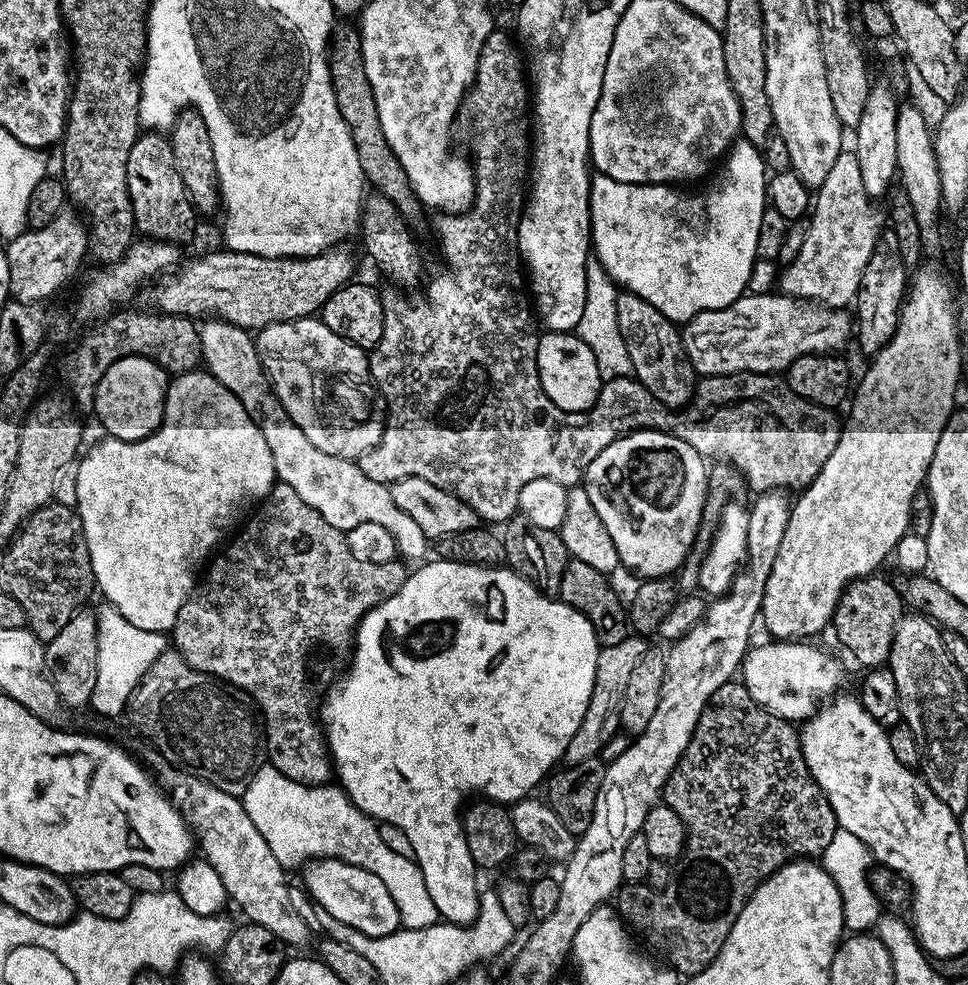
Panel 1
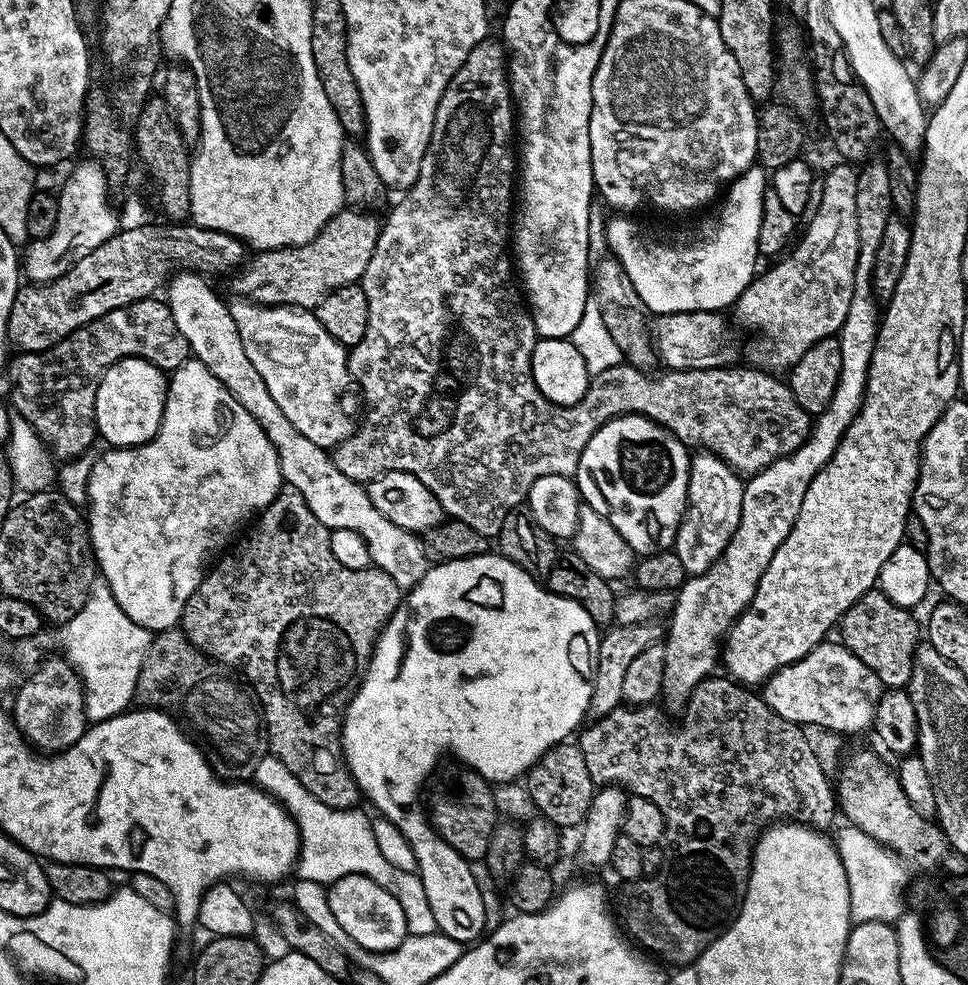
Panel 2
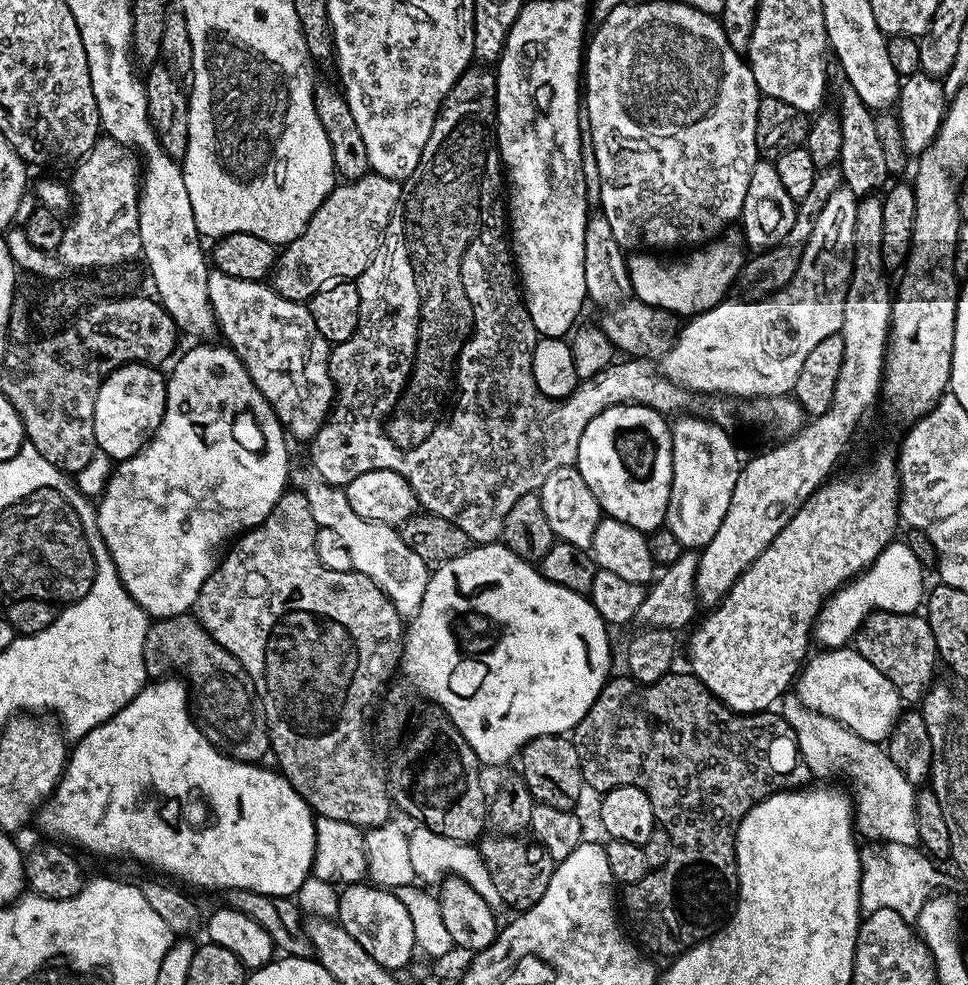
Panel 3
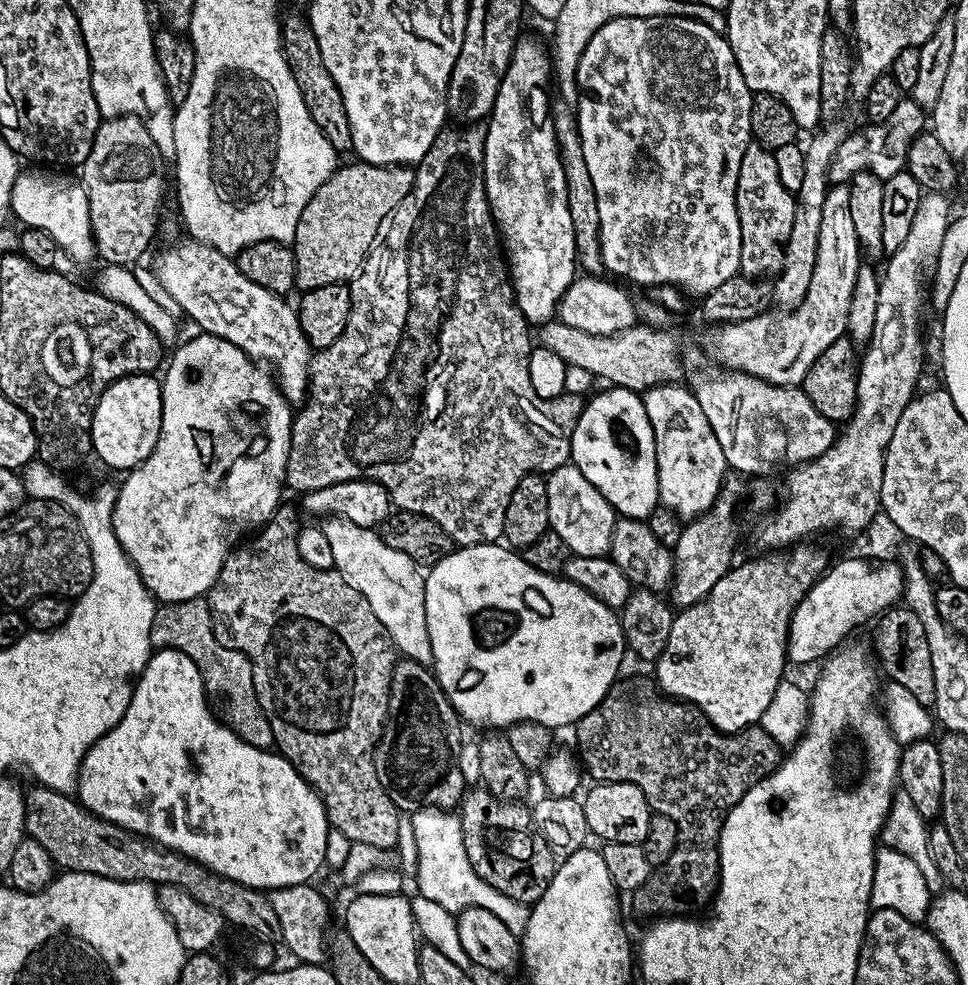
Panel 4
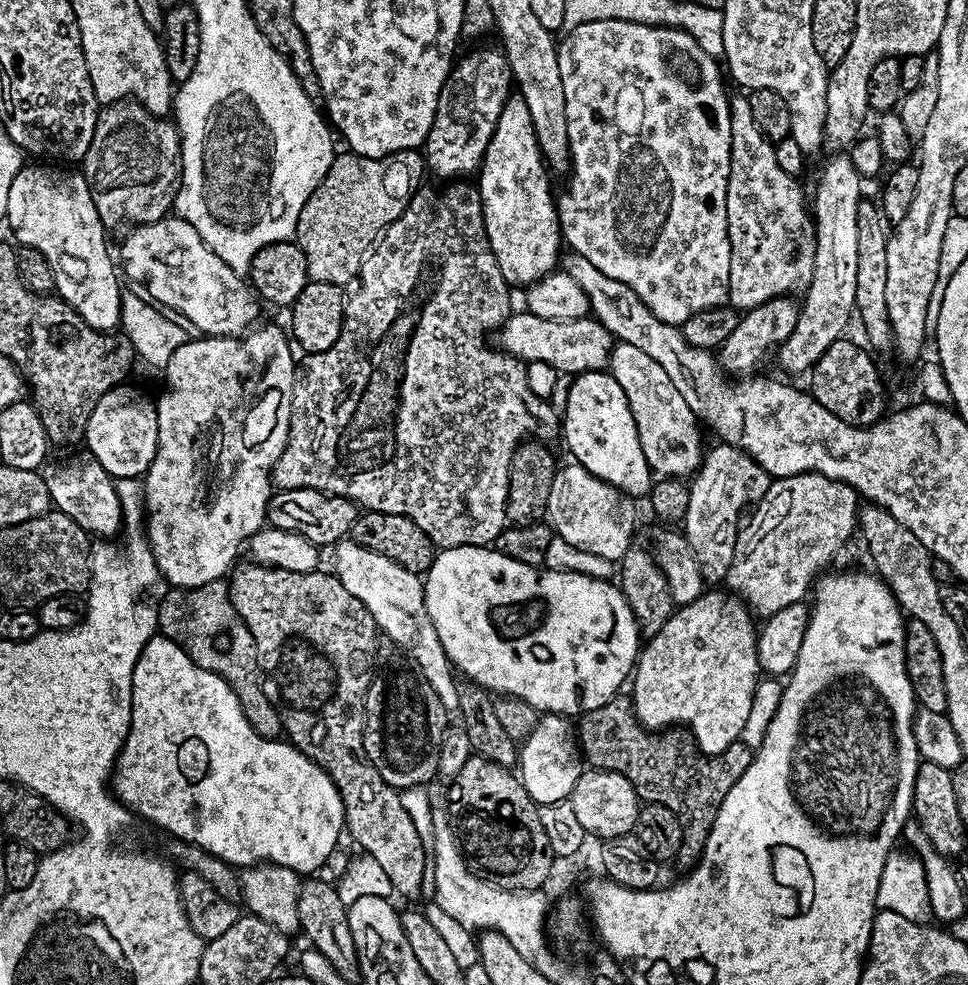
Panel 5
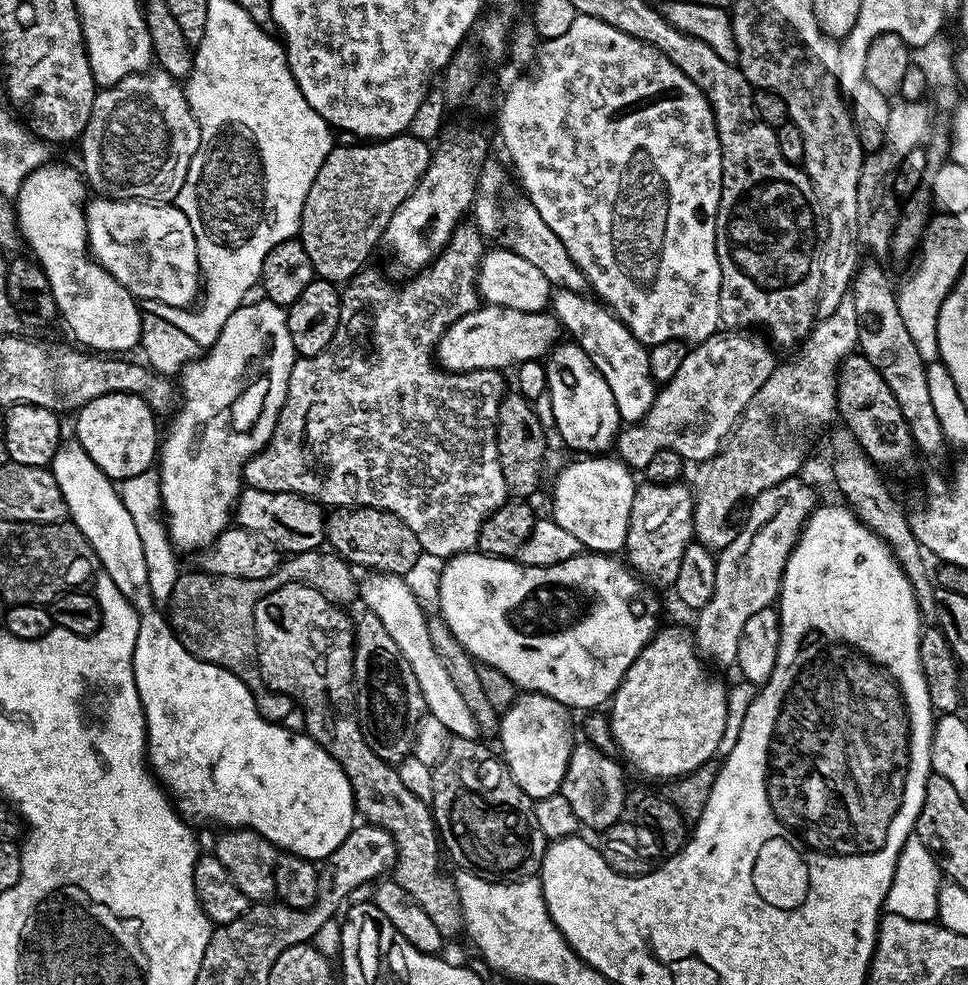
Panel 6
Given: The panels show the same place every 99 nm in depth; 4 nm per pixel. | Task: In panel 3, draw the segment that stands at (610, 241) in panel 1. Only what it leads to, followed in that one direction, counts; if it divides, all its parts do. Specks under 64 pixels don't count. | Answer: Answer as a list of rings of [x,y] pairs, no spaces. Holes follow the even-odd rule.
[[[717,238],[701,250],[689,251],[692,252],[689,256],[672,260],[669,264],[663,264],[656,254],[629,255],[628,277],[635,299],[655,308],[665,308],[666,311],[677,313],[684,318],[691,318],[697,312],[705,312],[719,304],[729,295],[728,287],[734,282],[737,283],[746,261],[745,249],[739,243],[736,245],[734,241],[724,239]]]

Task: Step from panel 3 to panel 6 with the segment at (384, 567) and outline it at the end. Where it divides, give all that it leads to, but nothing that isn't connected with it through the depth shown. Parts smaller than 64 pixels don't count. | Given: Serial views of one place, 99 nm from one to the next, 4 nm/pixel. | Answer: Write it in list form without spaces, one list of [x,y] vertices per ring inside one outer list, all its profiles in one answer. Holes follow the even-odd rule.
[[[372,572],[365,576],[368,577],[361,579],[358,584],[359,599],[364,599],[363,607],[373,612],[382,626],[386,626],[386,634],[398,642],[402,658],[410,662],[410,670],[414,670],[414,678],[418,678],[418,690],[422,690],[424,695],[427,715],[438,718],[453,737],[462,740],[477,739],[481,735],[480,727],[474,722],[474,714],[470,714],[462,694],[458,694],[454,682],[450,682],[450,674],[446,674],[446,666],[442,666],[442,658],[438,658],[434,642],[430,642],[429,617],[424,616],[425,609],[411,593],[405,577],[388,576],[384,572]]]

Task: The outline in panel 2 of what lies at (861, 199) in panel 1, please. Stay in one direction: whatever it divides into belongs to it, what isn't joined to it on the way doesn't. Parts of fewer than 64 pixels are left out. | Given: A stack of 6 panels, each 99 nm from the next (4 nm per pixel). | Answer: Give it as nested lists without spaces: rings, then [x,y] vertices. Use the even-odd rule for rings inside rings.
[[[847,162],[837,165],[824,176],[824,193],[818,196],[820,209],[809,222],[800,245],[793,247],[773,268],[765,272],[763,269],[734,305],[741,326],[756,335],[751,363],[761,369],[792,368],[814,342],[836,336],[842,322],[846,322],[860,253],[858,218],[854,210],[857,169]]]

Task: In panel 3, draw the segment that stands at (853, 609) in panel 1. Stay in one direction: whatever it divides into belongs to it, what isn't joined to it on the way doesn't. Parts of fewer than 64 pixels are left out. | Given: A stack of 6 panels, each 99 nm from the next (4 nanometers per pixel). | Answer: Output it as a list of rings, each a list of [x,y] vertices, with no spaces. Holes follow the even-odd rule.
[[[872,612],[862,622],[854,637],[856,651],[874,666],[882,670],[886,678],[898,690],[901,701],[908,706],[916,706],[923,701],[934,683],[932,675],[936,672],[938,657],[934,634],[923,615],[910,612]]]

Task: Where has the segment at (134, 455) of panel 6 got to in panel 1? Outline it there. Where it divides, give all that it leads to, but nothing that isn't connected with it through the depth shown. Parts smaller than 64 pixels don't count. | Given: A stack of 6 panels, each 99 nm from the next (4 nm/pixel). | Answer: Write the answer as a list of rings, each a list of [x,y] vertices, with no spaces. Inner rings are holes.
[[[124,356],[106,374],[102,374],[102,382],[98,382],[94,413],[100,419],[100,424],[105,428],[109,437],[118,440],[145,440],[151,432],[160,427],[160,421],[164,418],[164,395],[168,392],[170,383],[169,373],[159,368],[153,360],[147,360],[141,356]]]

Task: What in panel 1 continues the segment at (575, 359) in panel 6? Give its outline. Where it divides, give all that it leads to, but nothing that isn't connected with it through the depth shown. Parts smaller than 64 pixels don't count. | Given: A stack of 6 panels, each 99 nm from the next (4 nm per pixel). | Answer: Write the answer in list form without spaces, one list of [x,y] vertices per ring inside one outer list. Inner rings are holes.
[[[649,428],[618,437],[614,442],[610,442],[610,446],[606,446],[606,450],[602,450],[602,454],[598,454],[598,458],[594,458],[594,462],[590,462],[590,466],[584,472],[582,486],[590,494],[590,502],[594,502],[594,510],[598,510],[598,518],[602,518],[602,526],[606,526],[606,534],[610,534],[620,555],[620,563],[625,569],[628,567],[630,571],[637,572],[637,577],[640,578],[671,577],[688,559],[700,532],[700,521],[704,518],[704,501],[708,498],[710,487],[710,472],[707,467],[704,469],[704,464],[705,457],[699,456],[690,446],[686,446],[686,442],[668,432],[655,432]]]

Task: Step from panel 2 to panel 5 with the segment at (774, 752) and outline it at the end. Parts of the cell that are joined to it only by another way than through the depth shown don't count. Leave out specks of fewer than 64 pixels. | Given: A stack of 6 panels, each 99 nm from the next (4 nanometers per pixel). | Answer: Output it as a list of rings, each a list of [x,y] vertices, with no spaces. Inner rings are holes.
[[[617,694],[610,702],[606,702],[601,708],[595,708],[585,712],[578,720],[578,743],[583,759],[591,767],[599,768],[602,772],[617,772],[625,776],[634,786],[636,795],[644,804],[657,804],[666,806],[666,810],[674,810],[674,814],[680,820],[680,851],[678,861],[684,870],[691,869],[704,853],[704,843],[709,830],[714,826],[716,809],[730,794],[730,786],[738,782],[738,778],[748,768],[748,763],[753,758],[753,753],[743,742],[731,744],[726,751],[707,761],[704,772],[696,772],[696,756],[698,749],[696,739],[692,733],[683,726],[673,726],[663,730],[649,730],[640,723],[636,711],[632,708],[631,699],[627,695]]]

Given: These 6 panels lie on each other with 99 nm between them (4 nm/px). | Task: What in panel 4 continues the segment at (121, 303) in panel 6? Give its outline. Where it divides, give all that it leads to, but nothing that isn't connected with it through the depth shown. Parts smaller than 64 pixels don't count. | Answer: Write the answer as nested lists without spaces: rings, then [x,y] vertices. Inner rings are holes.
[[[32,166],[29,172],[21,171],[12,187],[11,215],[21,220],[24,228],[46,230],[59,246],[61,253],[76,264],[88,264],[97,259],[96,241],[92,238],[90,202],[79,179],[63,176],[63,171]]]

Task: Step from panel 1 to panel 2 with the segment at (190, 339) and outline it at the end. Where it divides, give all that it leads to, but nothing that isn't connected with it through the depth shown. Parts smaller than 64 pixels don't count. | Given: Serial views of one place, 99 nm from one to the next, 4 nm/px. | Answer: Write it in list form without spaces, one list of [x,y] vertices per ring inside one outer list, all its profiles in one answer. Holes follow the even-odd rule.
[[[163,299],[135,300],[132,304],[122,306],[118,310],[110,310],[110,314],[102,314],[102,318],[82,326],[77,332],[71,332],[66,339],[58,342],[53,348],[47,348],[45,352],[22,352],[13,355],[13,360],[8,364],[8,392],[12,395],[11,407],[19,416],[26,418],[30,426],[34,426],[44,447],[57,461],[73,460],[97,443],[98,386],[106,370],[126,356],[137,356],[165,370],[182,366],[190,359],[186,338],[182,338],[182,330],[178,330],[178,322],[174,322],[174,314],[170,314],[167,303]]]

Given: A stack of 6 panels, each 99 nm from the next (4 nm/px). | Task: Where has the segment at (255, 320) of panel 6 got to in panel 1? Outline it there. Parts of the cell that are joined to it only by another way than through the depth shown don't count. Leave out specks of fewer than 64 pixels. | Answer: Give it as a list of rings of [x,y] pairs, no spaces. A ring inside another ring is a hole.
[[[207,370],[179,373],[169,383],[168,392],[164,395],[164,418],[160,421],[160,427],[155,432],[151,432],[145,440],[103,439],[98,441],[88,453],[85,451],[79,457],[77,466],[75,509],[80,513],[82,530],[86,534],[86,546],[90,550],[92,573],[96,579],[95,587],[99,591],[100,588],[104,591],[104,596],[108,599],[105,601],[111,607],[117,608],[122,618],[130,622],[130,626],[138,626],[138,630],[171,633],[174,622],[178,618],[178,610],[182,610],[182,606],[191,596],[206,561],[237,531],[246,514],[251,513],[254,505],[263,500],[273,484],[277,483],[278,477],[274,458],[270,454],[270,446],[266,446],[266,438],[262,438],[262,430],[258,430],[250,414],[246,414],[242,402],[238,402],[238,398],[234,398],[234,394],[230,394],[230,390],[226,390],[226,386],[222,386],[222,382],[214,379],[212,373]]]

